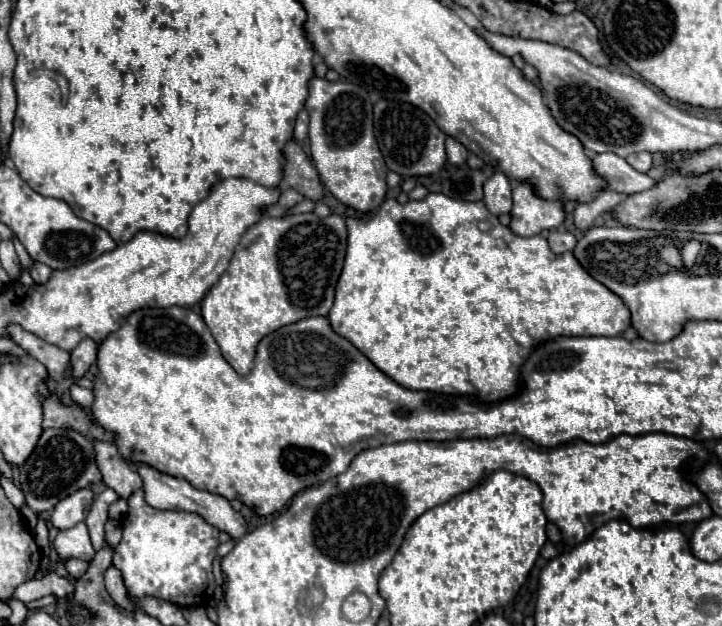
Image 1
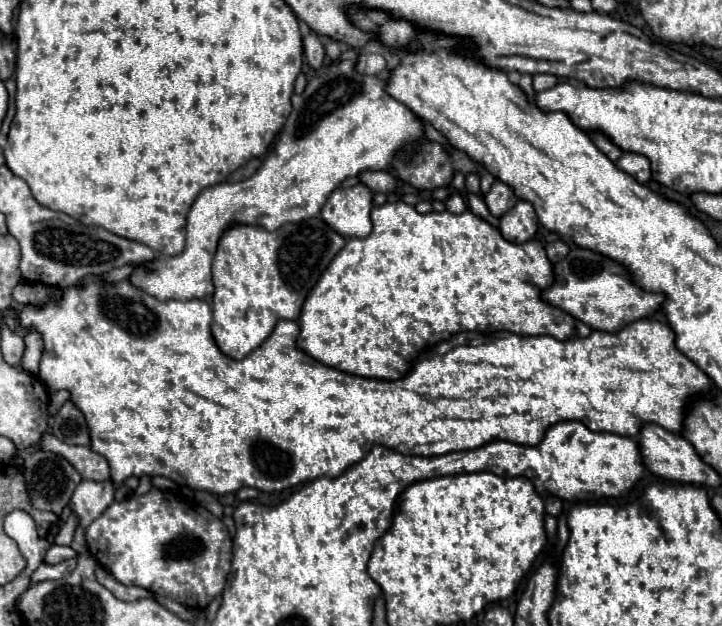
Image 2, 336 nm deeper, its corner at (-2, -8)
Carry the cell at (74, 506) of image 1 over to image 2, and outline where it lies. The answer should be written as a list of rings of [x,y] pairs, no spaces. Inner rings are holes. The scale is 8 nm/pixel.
[[[83,480],[69,502],[71,514],[75,514],[79,518],[71,548],[77,550],[79,554],[83,554],[87,550],[85,546],[85,530],[87,524],[91,524],[91,520],[99,518],[103,514],[103,510],[113,502],[113,482],[93,482],[93,480]]]

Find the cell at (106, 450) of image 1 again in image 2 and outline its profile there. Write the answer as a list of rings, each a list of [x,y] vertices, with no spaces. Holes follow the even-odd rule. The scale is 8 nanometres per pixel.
[[[43,434],[41,442],[43,442],[43,450],[51,450],[67,458],[85,480],[95,480],[95,482],[111,480],[107,460],[97,452],[93,452],[89,446],[69,446],[51,434]]]

